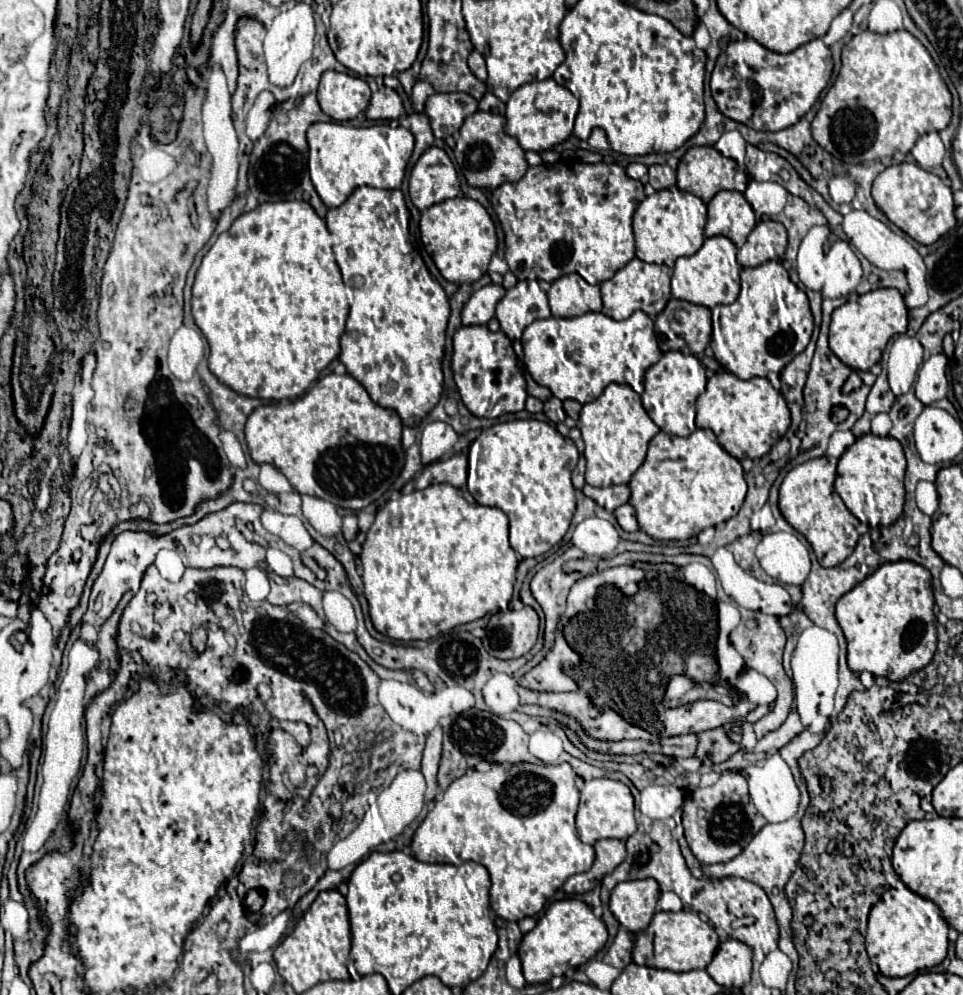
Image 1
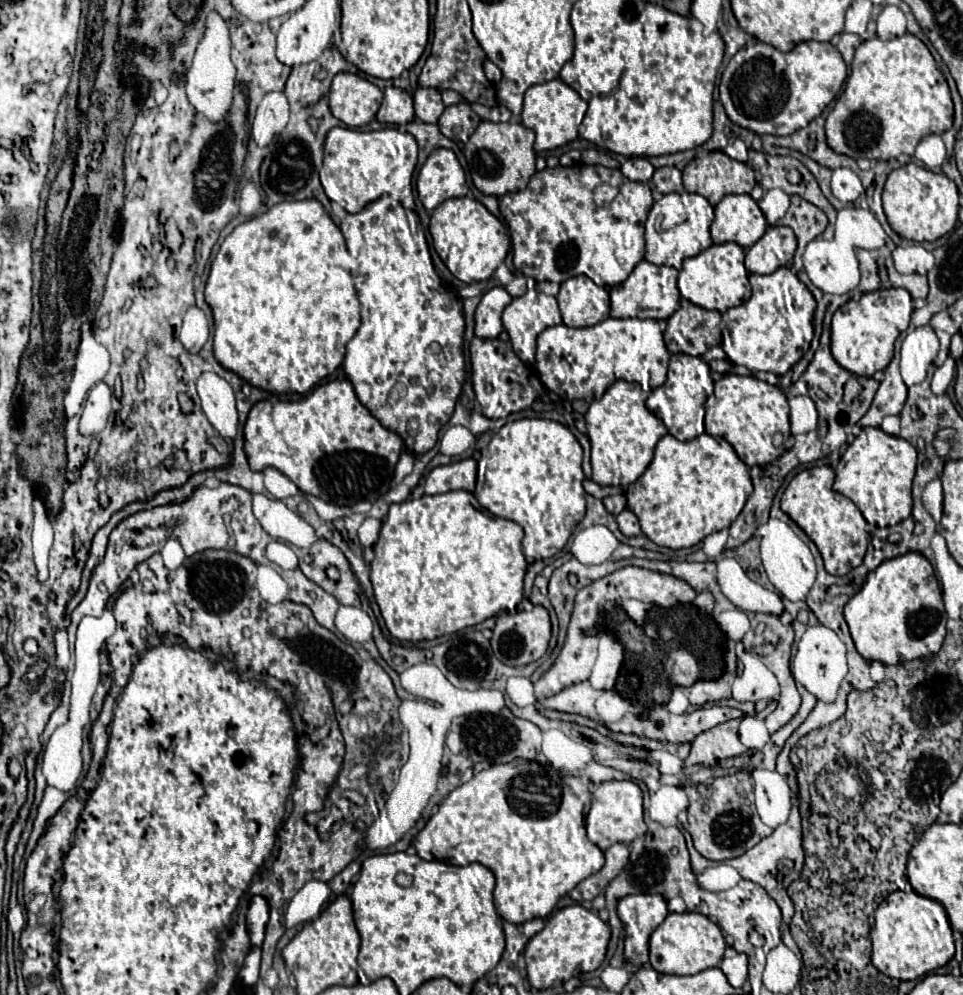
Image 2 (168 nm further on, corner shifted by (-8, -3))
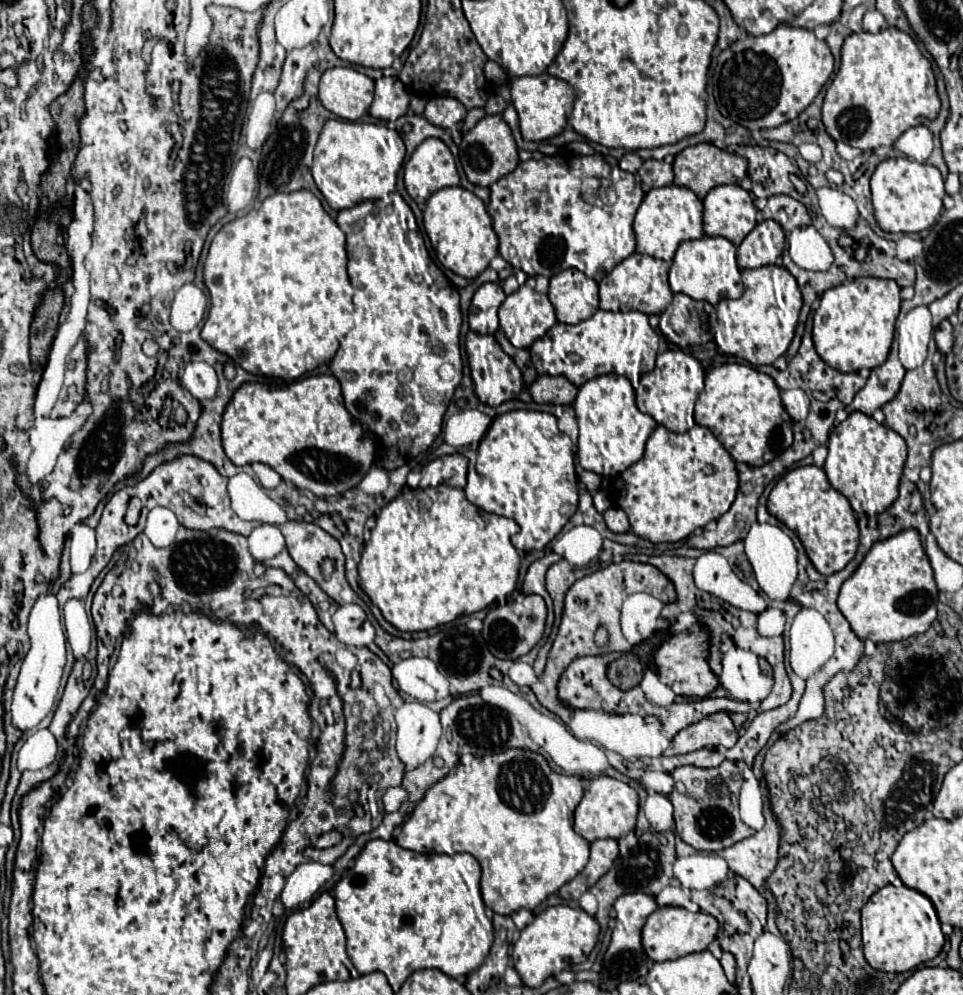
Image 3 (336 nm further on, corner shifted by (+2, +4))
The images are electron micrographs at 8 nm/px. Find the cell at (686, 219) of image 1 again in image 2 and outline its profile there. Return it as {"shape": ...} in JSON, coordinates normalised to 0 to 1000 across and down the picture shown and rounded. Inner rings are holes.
{"shape":[[[690,195],[679,203],[671,221],[671,261],[683,267],[708,269],[708,261],[725,257],[729,251],[739,247],[737,225],[741,221],[741,209],[727,195]]]}

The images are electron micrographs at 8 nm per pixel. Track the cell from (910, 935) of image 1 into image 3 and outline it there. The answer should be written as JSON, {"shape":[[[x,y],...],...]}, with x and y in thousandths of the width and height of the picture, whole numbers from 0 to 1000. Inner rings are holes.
{"shape":[[[920,889],[894,915],[894,943],[899,966],[920,978],[939,978],[970,964],[982,947],[968,906],[943,891]]]}

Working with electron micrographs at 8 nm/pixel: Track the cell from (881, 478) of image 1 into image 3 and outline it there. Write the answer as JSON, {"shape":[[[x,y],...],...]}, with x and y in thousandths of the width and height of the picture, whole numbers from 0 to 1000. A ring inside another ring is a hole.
{"shape":[[[889,413],[879,423],[870,425],[860,443],[860,459],[856,473],[862,487],[872,493],[891,518],[914,518],[933,502],[933,483],[941,463],[939,441],[906,419]]]}

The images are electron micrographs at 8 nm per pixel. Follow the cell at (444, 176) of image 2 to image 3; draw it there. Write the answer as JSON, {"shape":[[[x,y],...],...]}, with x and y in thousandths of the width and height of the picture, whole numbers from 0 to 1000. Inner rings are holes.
{"shape":[[[451,138],[438,142],[420,166],[420,186],[434,208],[440,208],[442,200],[455,190],[478,186],[474,162],[467,150]]]}

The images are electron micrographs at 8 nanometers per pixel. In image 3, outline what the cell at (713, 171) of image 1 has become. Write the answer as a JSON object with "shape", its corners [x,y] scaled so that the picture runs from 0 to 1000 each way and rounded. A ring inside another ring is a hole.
{"shape":[[[725,144],[721,148],[712,148],[710,152],[706,152],[700,160],[700,184],[706,188],[714,188],[717,192],[721,192],[725,196],[725,200],[731,200],[733,194],[746,186],[754,186],[754,184],[768,184],[775,178],[775,170],[777,170],[777,162],[768,156],[756,154],[752,150],[741,148],[739,144]]]}

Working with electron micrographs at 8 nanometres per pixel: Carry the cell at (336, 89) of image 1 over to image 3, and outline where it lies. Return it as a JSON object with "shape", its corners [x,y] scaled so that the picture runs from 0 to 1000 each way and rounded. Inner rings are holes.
{"shape":[[[366,67],[339,69],[332,79],[334,106],[353,120],[372,122],[386,106],[388,81]]]}

